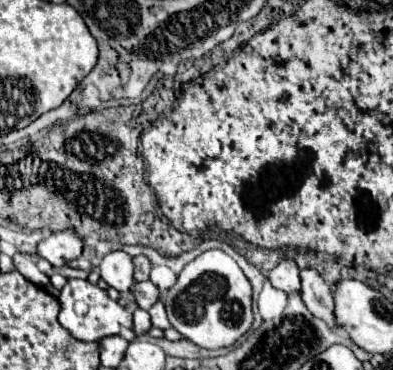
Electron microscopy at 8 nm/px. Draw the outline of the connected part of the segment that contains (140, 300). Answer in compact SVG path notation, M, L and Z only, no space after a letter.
M141 281L141 283L135 283L133 295L141 309L149 309L159 299L159 289L151 281Z

